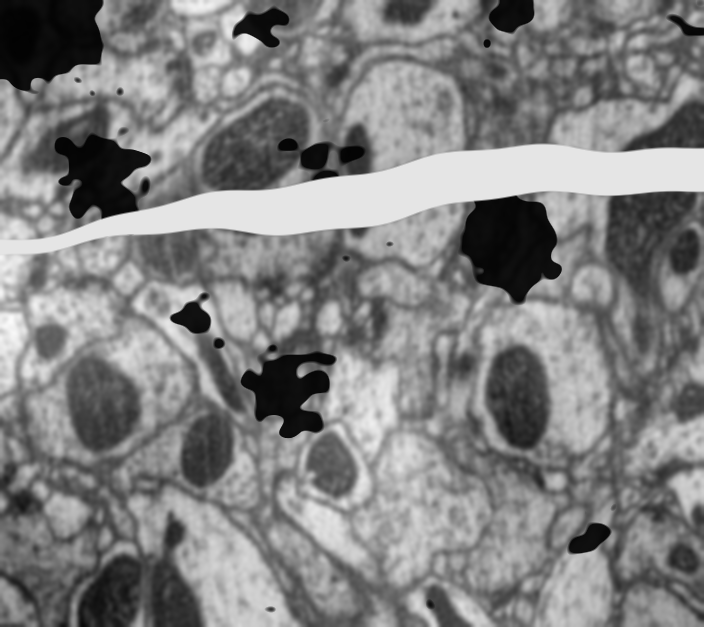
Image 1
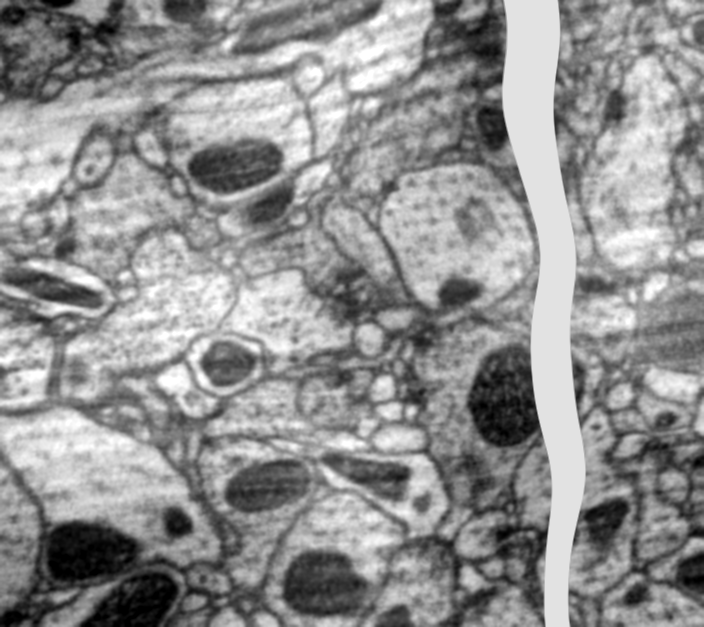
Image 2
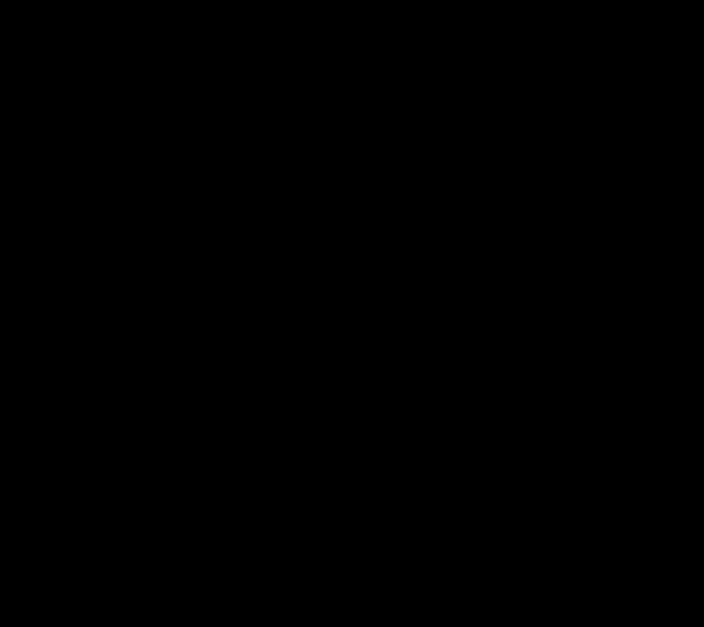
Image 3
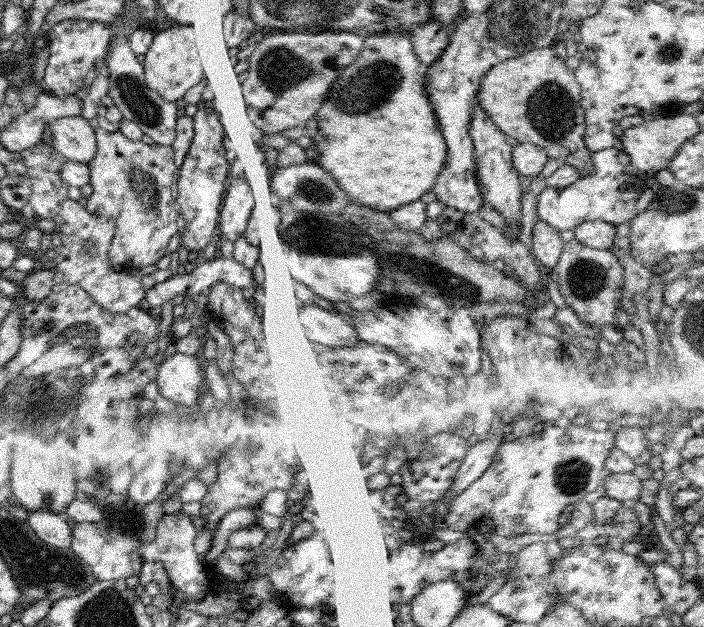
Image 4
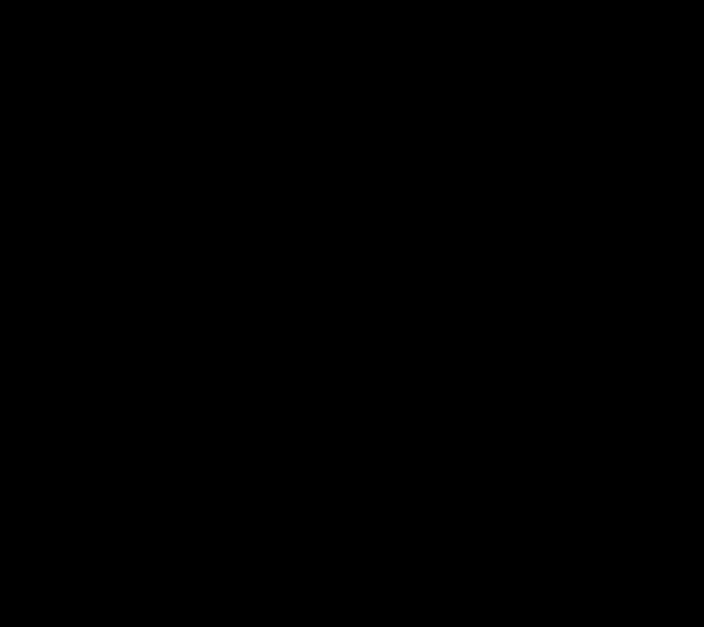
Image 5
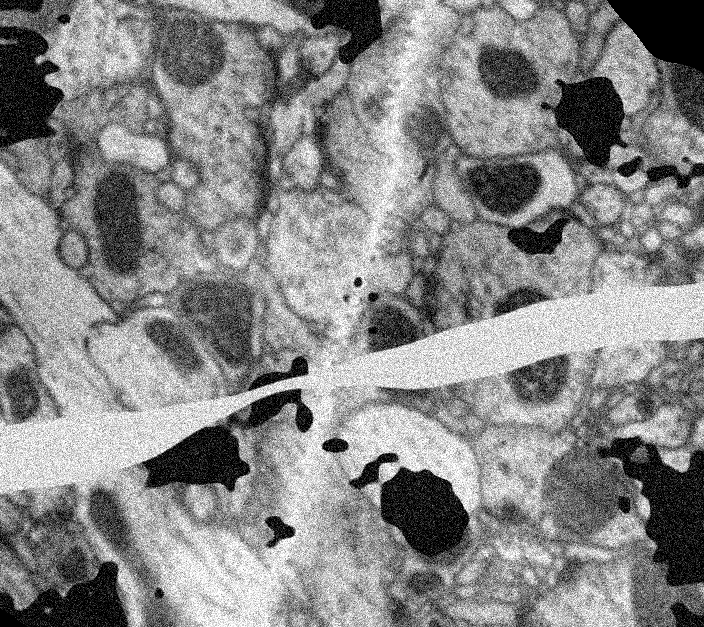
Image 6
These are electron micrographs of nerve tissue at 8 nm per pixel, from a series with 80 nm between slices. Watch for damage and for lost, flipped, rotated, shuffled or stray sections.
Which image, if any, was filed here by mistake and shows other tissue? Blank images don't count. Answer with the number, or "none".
4

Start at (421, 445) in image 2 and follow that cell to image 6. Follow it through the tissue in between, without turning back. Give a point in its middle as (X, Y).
(450, 195)

